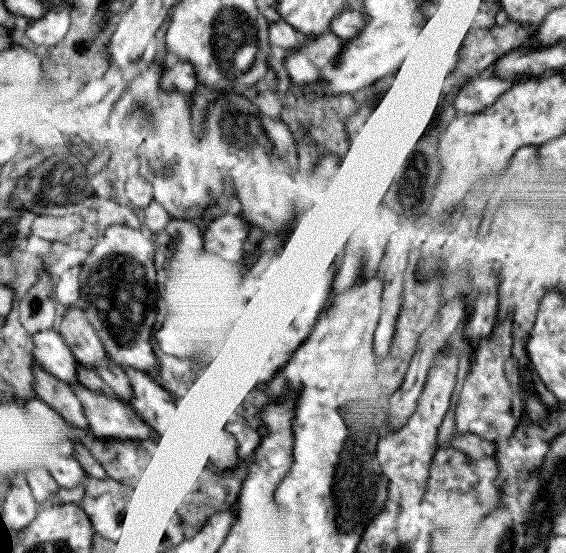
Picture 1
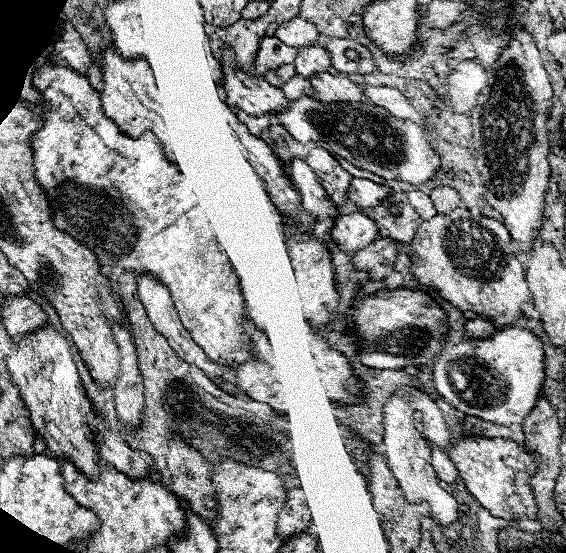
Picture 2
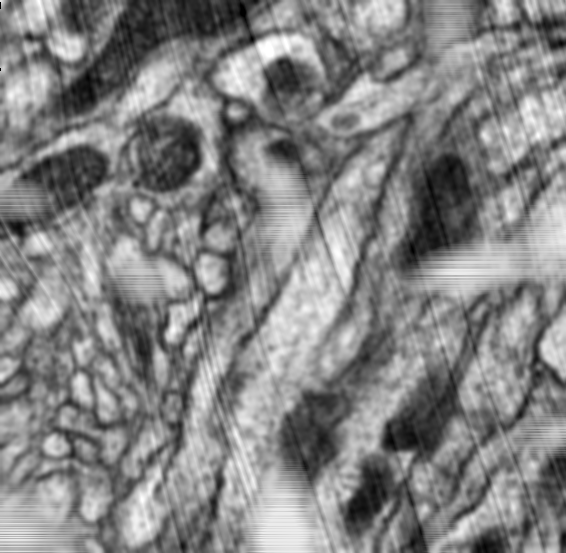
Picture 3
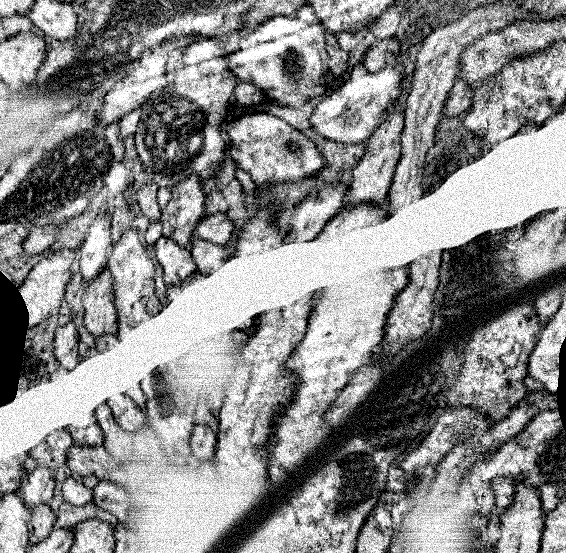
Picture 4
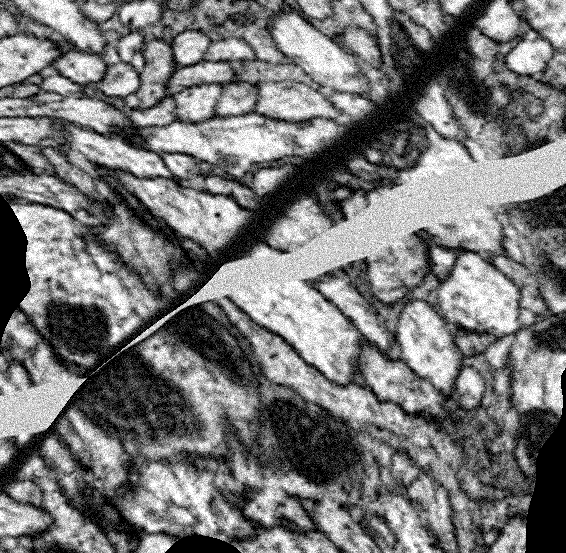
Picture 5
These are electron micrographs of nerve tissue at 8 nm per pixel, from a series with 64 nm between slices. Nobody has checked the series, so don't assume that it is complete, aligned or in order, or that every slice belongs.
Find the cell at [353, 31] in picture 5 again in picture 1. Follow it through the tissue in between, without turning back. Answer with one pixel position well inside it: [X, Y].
[53, 228]

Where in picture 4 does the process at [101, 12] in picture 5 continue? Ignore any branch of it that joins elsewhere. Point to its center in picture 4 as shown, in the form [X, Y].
[42, 525]

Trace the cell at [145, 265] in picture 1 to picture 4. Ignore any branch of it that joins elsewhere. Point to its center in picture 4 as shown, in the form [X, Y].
[171, 394]

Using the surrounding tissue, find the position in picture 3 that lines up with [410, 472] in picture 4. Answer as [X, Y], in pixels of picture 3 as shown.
[434, 472]

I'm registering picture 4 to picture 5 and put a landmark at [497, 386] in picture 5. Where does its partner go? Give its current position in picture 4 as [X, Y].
[371, 28]

